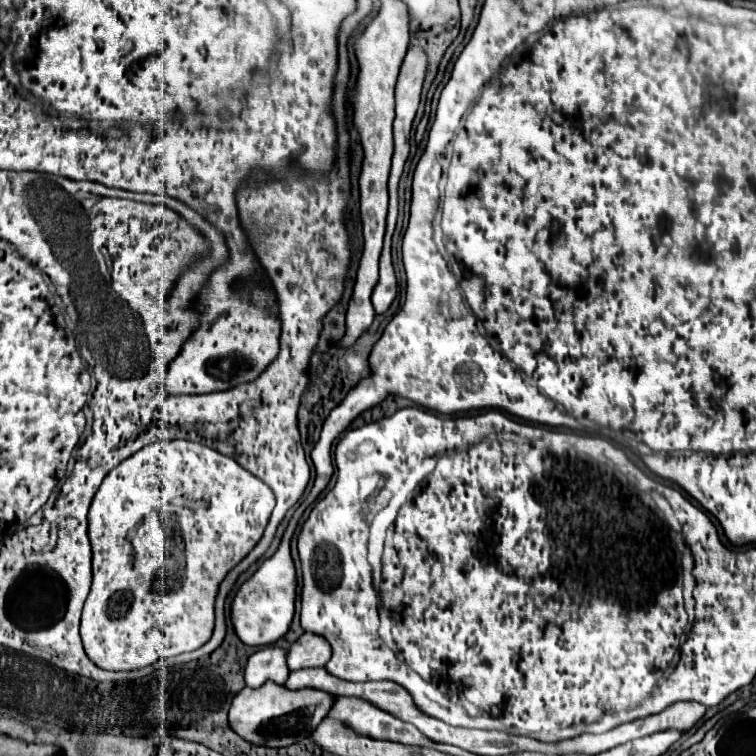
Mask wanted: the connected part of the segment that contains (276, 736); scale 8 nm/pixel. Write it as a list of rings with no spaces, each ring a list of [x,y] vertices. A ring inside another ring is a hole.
[[[266,681],[264,687],[250,689],[244,687],[232,701],[230,707],[230,727],[254,745],[264,747],[288,747],[298,743],[300,739],[312,735],[312,729],[320,725],[320,721],[332,709],[334,697],[330,693],[320,693],[318,689],[284,689],[284,685],[276,685],[274,681]]]

